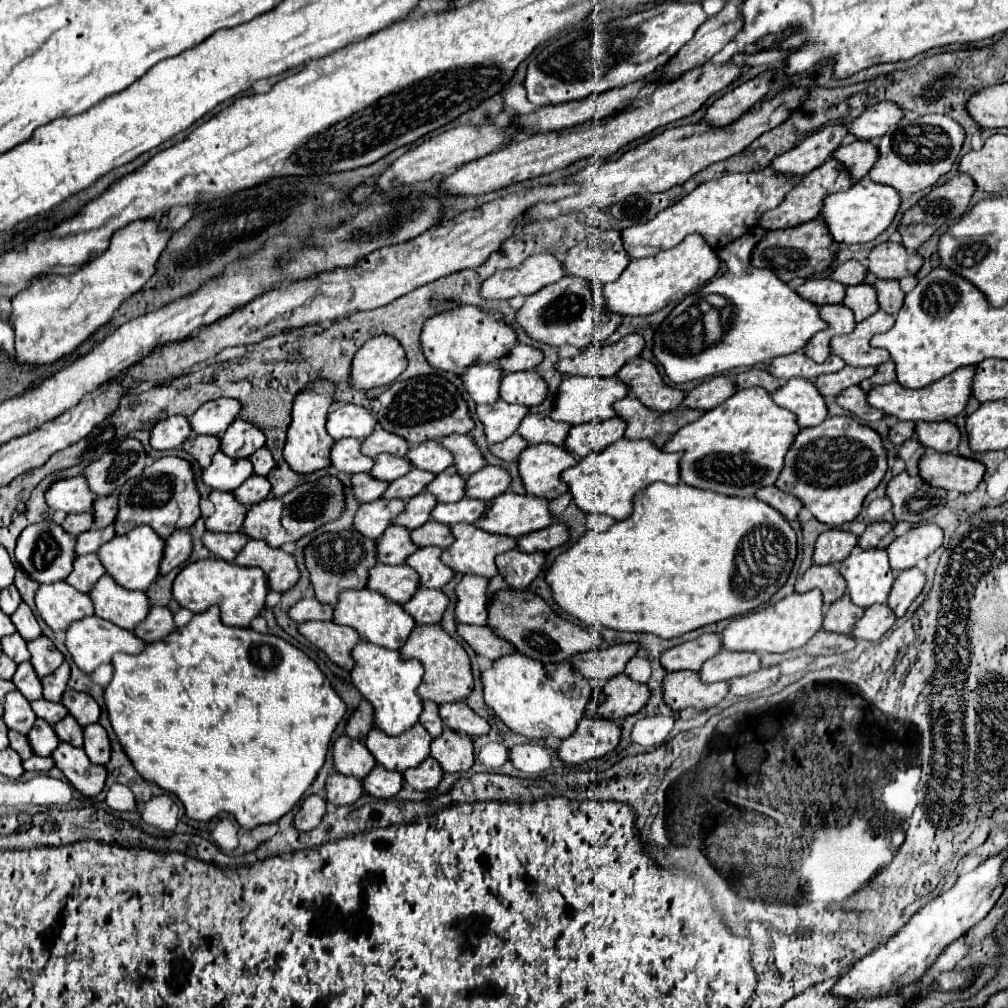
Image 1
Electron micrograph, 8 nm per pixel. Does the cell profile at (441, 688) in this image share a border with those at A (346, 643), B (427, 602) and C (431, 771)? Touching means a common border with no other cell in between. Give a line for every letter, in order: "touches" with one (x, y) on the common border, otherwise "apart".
A: apart
B: touches (427, 624)
C: apart

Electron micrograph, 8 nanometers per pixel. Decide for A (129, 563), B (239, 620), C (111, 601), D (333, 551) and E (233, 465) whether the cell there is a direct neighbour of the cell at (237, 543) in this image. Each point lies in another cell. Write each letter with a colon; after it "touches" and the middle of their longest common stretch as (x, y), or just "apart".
A: apart
B: touches (221, 559)
C: apart
D: apart
E: apart

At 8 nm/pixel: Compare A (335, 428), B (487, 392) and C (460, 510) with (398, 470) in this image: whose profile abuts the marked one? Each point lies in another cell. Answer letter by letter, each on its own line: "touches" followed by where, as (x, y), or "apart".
A: apart
B: apart
C: apart

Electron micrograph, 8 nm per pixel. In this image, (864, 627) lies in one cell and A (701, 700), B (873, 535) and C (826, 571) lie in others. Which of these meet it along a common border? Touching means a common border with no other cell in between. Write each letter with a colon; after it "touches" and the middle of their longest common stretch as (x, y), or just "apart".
A: apart
B: apart
C: apart

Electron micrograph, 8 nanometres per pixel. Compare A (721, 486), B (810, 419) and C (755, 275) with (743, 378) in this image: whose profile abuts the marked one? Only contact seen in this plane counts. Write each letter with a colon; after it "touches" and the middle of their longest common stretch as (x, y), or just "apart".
A: touches (755, 386)
B: touches (777, 388)
C: touches (750, 367)

